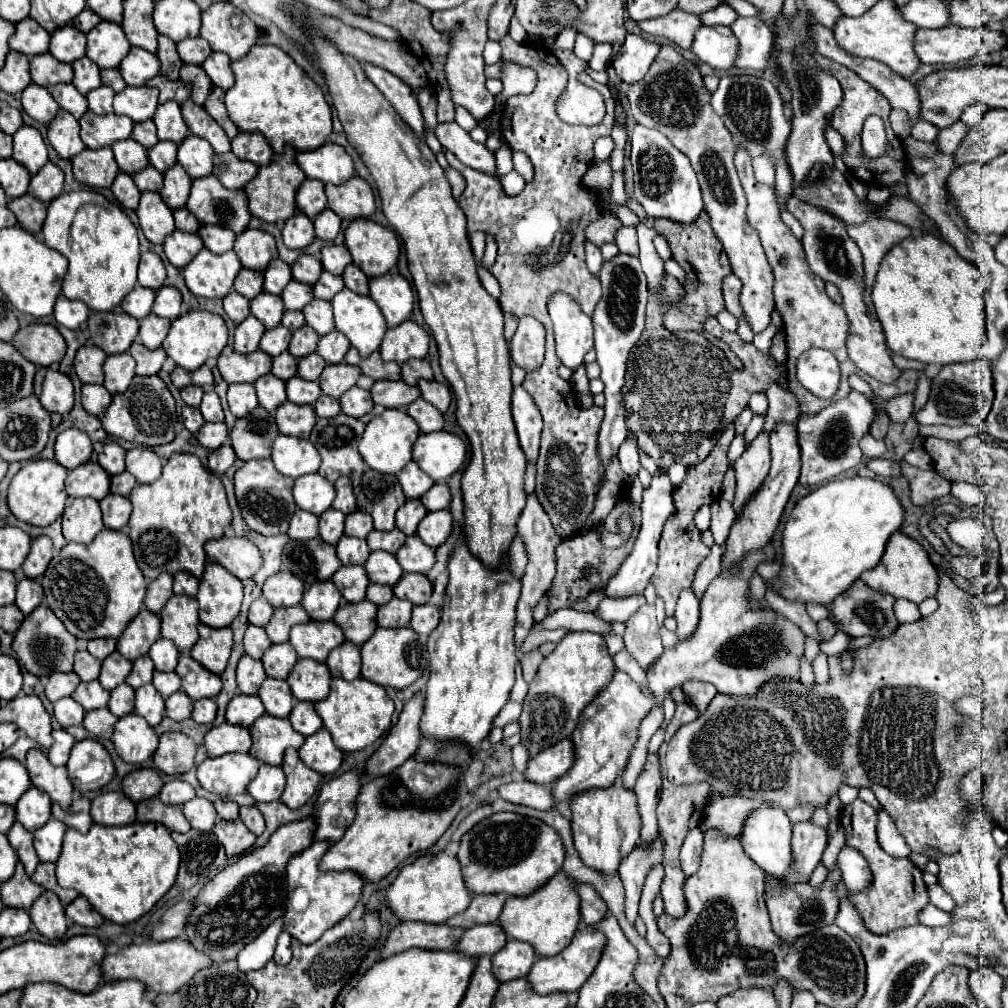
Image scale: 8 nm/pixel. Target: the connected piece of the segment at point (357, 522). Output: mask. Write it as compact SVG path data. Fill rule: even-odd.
M356 510L350 516L346 516L346 522L344 522L344 534L346 536L366 538L370 530L372 530L372 516L370 514Z

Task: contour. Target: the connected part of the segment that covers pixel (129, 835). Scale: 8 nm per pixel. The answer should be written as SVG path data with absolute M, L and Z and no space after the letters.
M94 824L86 834L76 830L66 830L64 846L60 858L56 862L56 878L62 888L74 888L80 892L88 902L110 922L116 924L130 924L142 918L150 908L172 888L176 882L180 864L180 852L174 844L170 830L162 824L128 824L128 826L100 826Z

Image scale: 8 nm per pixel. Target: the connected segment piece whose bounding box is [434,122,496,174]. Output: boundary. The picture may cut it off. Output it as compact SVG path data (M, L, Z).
M456 122L450 124L438 124L434 128L434 134L438 136L440 144L450 150L460 162L464 162L470 168L496 174L494 172L494 154L488 152L484 144L478 144L470 138L466 130L462 130Z

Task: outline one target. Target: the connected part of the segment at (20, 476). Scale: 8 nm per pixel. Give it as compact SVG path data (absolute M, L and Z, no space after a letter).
M32 460L22 466L22 470L12 478L8 488L8 508L10 512L28 524L34 526L48 526L52 524L64 510L66 492L64 492L64 480L68 470L62 468L56 460Z

